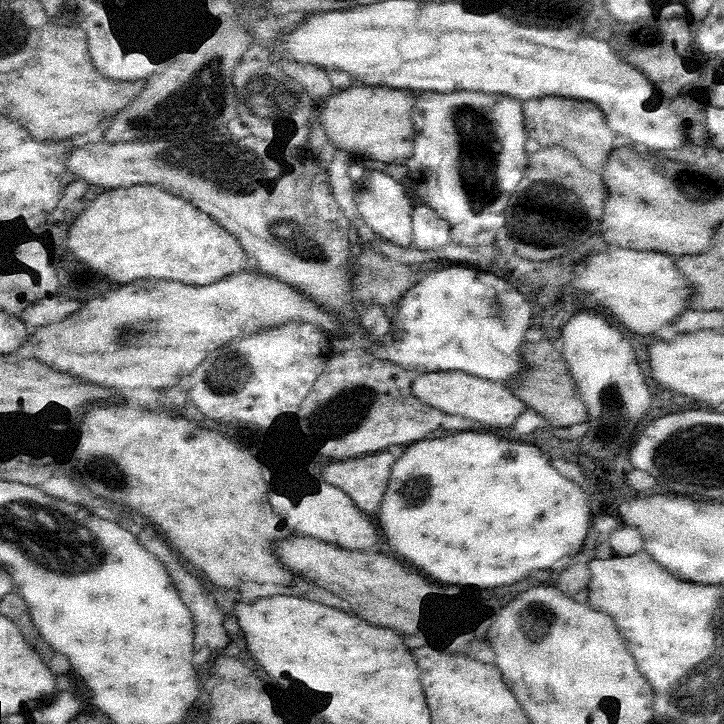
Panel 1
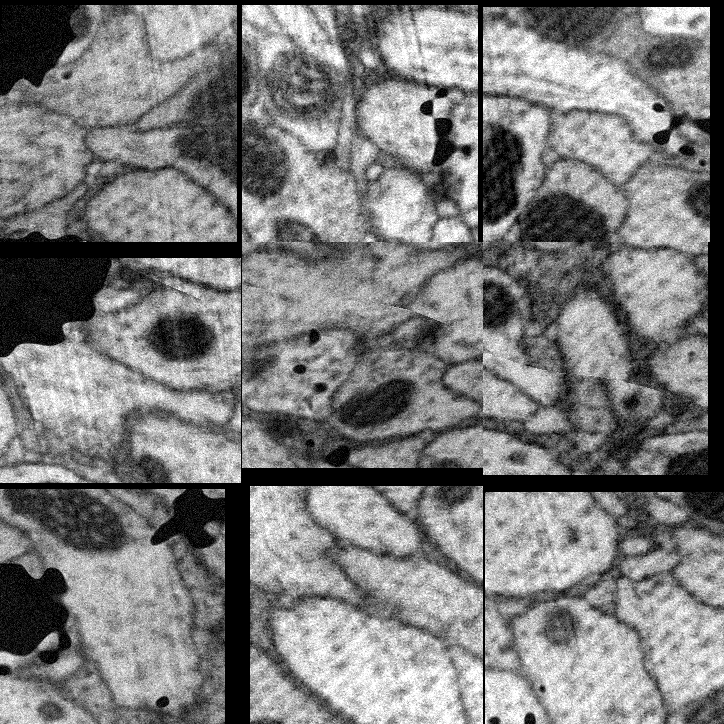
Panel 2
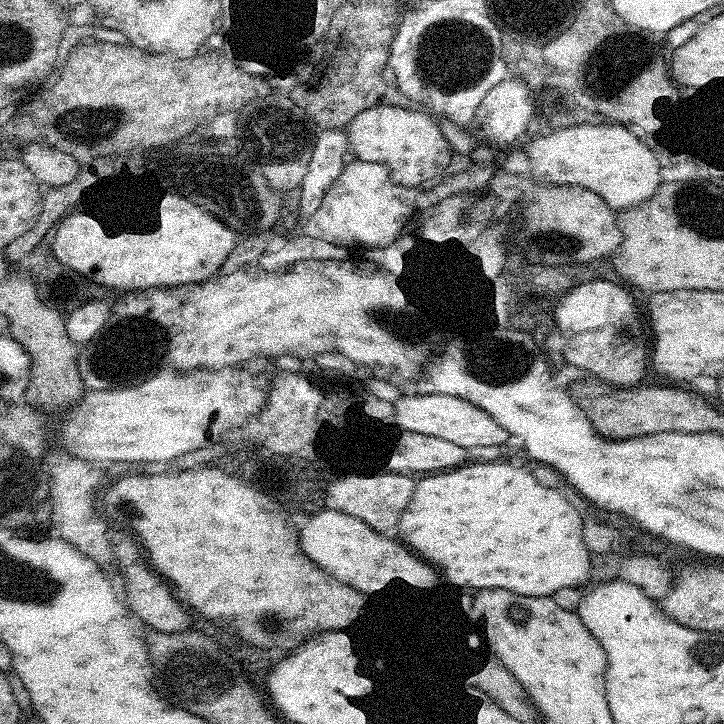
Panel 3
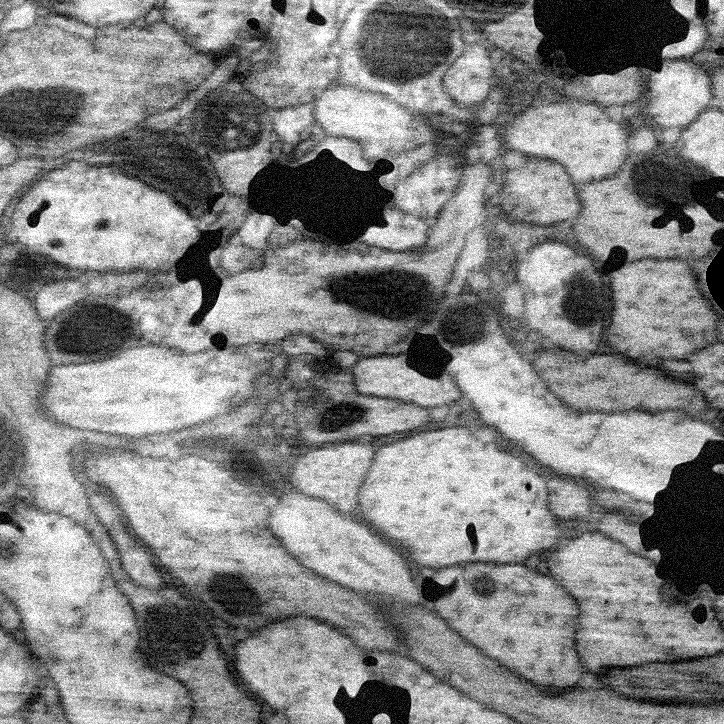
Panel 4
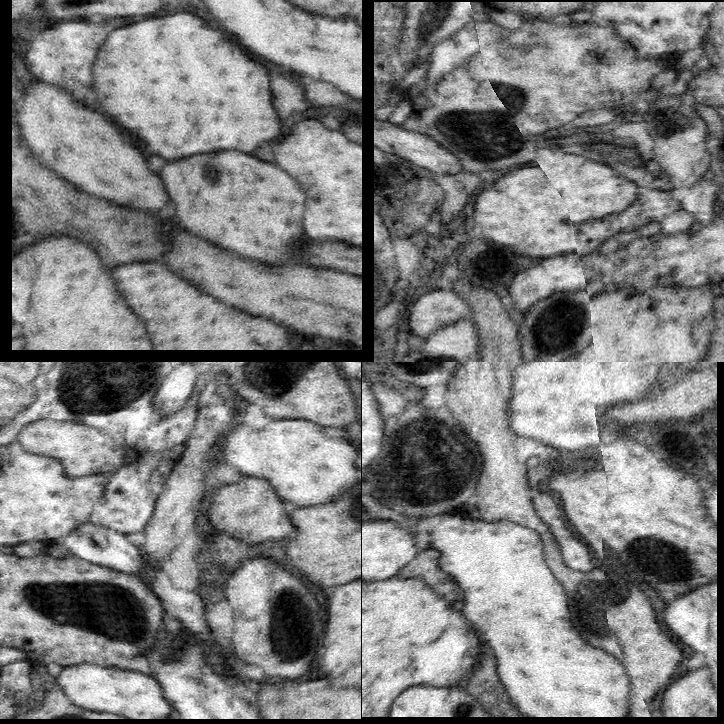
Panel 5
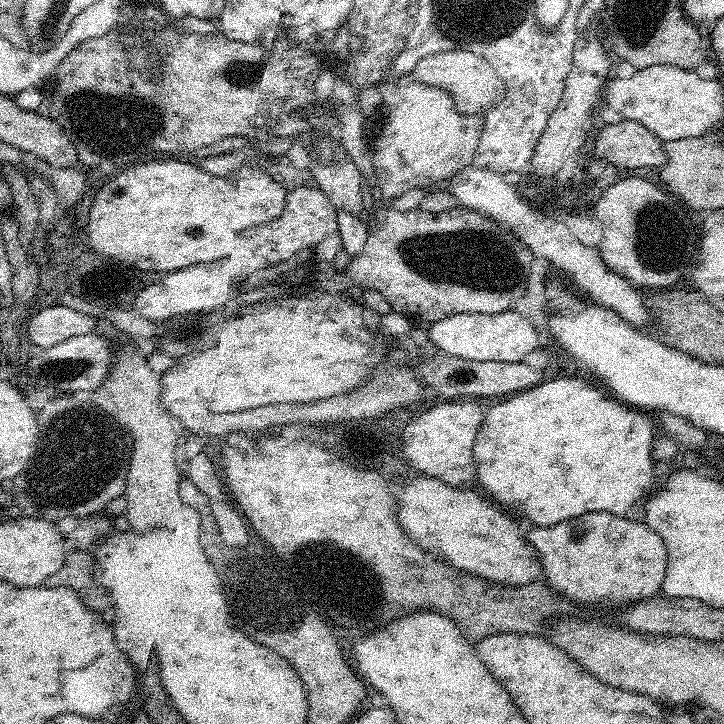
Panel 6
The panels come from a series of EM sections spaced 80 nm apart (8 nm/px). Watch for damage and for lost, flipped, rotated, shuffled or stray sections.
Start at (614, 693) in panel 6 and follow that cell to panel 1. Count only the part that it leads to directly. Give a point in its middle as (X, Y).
(472, 715)

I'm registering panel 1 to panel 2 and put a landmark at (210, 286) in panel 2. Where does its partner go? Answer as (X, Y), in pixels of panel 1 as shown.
(198, 281)

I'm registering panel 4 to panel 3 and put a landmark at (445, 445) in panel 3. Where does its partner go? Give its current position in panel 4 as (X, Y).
(399, 408)

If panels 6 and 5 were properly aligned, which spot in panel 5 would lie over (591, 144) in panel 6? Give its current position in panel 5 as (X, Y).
(217, 505)

